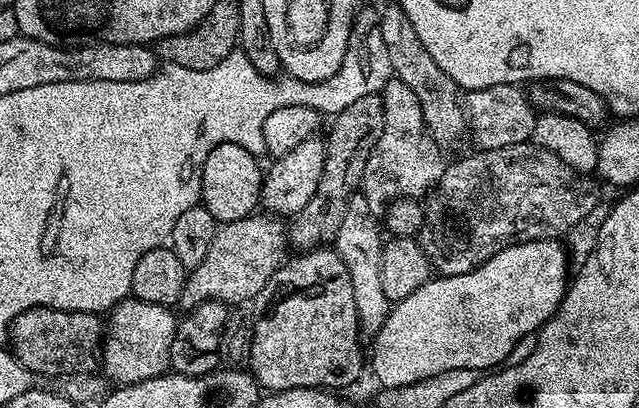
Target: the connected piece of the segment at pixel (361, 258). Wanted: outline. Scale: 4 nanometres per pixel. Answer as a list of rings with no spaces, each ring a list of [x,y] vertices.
[[[362,191],[354,193],[352,198],[348,198],[348,210],[344,210],[344,219],[340,221],[340,230],[336,230],[332,241],[335,252],[340,254],[344,266],[348,268],[348,274],[352,280],[352,298],[356,298],[356,314],[358,315],[358,330],[363,337],[373,338],[384,326],[392,307],[390,301],[384,294],[384,288],[380,286],[380,258],[382,257],[382,245],[384,243],[384,228],[380,223],[379,213],[372,210],[368,198]]]

